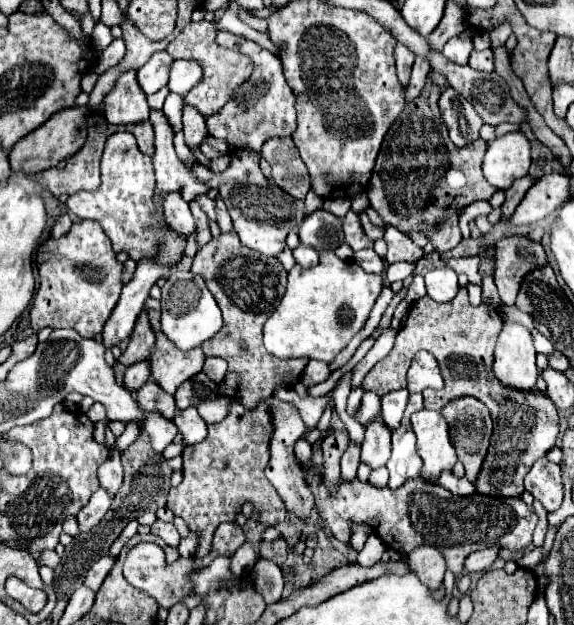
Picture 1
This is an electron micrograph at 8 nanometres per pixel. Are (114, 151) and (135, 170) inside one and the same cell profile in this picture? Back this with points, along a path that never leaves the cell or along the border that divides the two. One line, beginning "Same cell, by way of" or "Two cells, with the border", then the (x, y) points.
Same cell, by way of (120, 166)

